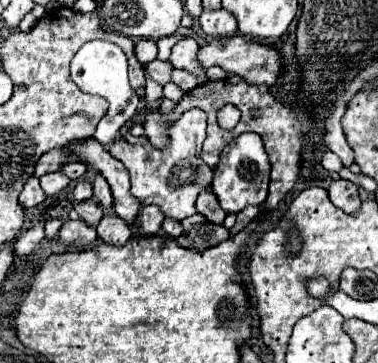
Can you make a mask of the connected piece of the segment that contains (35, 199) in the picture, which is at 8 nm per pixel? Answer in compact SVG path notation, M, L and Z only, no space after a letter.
M34 176L28 178L28 182L24 184L24 188L22 188L20 196L18 196L18 200L20 200L20 204L22 204L24 208L38 206L44 198L46 198L46 194L44 194L44 190L40 188L40 180L34 178Z

